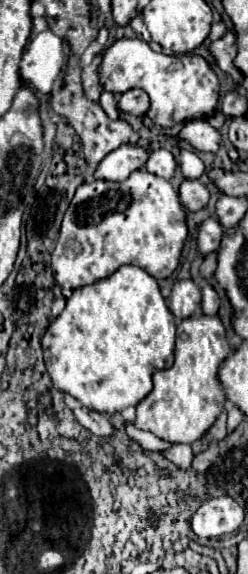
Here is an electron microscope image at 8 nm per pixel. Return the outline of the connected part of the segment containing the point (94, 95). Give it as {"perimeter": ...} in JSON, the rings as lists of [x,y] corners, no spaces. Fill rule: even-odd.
{"perimeter":[[[102,49],[102,51],[94,57],[94,61],[92,61],[84,71],[82,71],[84,93],[86,93],[86,97],[92,99],[92,101],[98,101],[100,91],[102,91],[102,87],[100,87],[100,77],[98,77],[98,67],[100,67],[100,63],[102,63],[104,51],[106,51],[106,49]]]}

